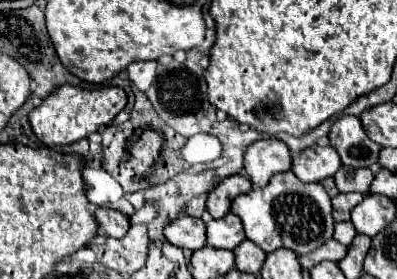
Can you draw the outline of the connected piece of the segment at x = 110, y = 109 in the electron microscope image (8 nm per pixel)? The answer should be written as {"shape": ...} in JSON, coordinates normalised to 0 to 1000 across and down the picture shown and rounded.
{"shape":[[[154,301],[139,330],[128,330],[118,351],[108,351],[103,380],[83,387],[73,401],[73,444],[88,487],[113,523],[154,523],[154,516],[184,516],[204,495],[219,495],[229,473],[244,473],[254,452],[275,444],[320,373],[320,344],[310,315],[295,308],[259,308],[214,323],[179,301]]]}

